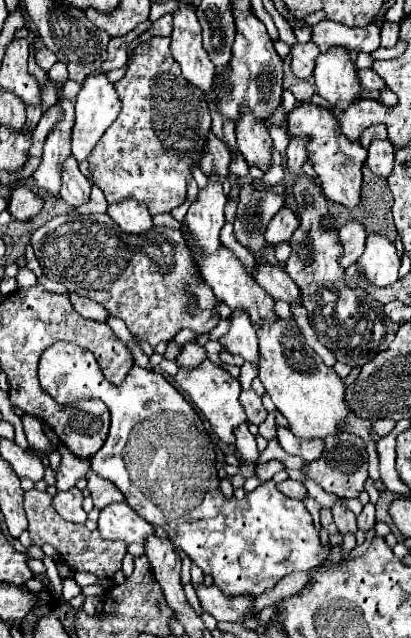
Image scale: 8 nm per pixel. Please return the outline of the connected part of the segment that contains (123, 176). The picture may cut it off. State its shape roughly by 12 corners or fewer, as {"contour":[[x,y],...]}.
{"contour":[[170,37],[134,51],[88,157],[108,203],[184,203],[210,131]]}

